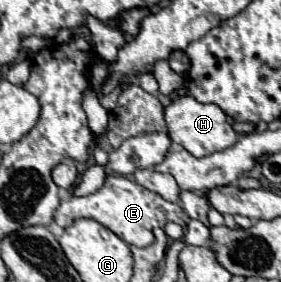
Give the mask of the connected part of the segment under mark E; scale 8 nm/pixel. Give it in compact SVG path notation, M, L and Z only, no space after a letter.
M119 174L107 176L103 188L97 190L95 194L89 194L83 198L71 196L69 200L61 202L61 206L55 212L55 222L63 228L73 224L73 220L77 220L77 218L97 220L99 224L103 224L105 228L109 228L111 232L121 236L121 240L125 240L131 246L139 246L139 248L153 244L153 240L155 240L153 228L165 228L167 222L175 222L185 228L191 220L179 204L167 202L165 198L157 196L155 192L149 192L141 184L127 180L125 176L119 176Z

